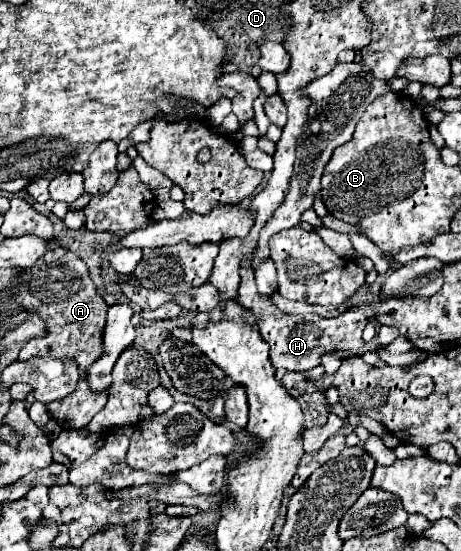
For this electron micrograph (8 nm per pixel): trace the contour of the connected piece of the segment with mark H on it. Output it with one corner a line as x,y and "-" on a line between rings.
240,269
240,291
238,291
238,303
254,315
256,327
264,341
270,345
270,361
276,369
286,371
308,371
320,365
320,357
330,351
348,351
348,349
360,349
364,347
362,331
366,323
375,318
376,312
371,308
362,308
358,311
346,311
334,319
324,319
320,315
288,315
276,309
276,305
258,295
256,283
254,283
254,271
252,269

